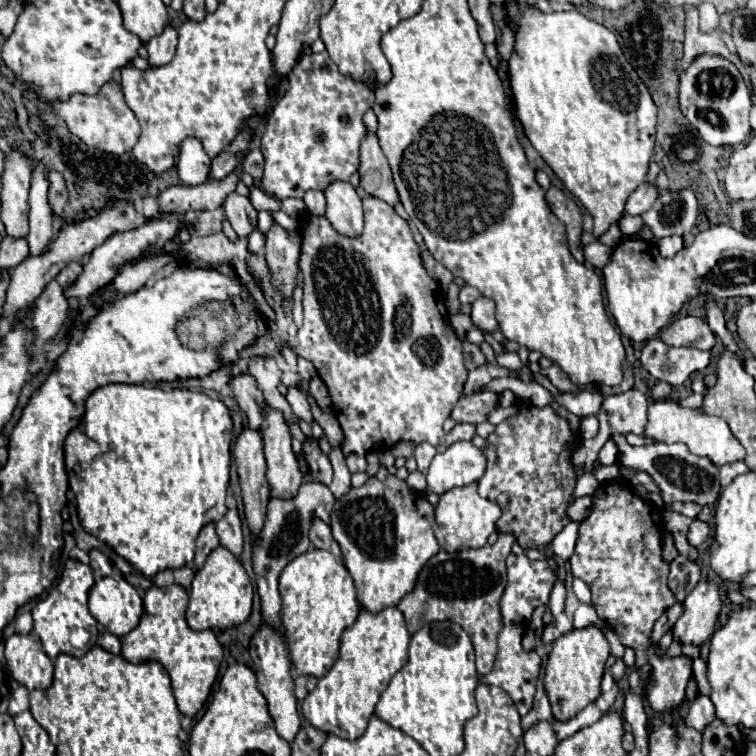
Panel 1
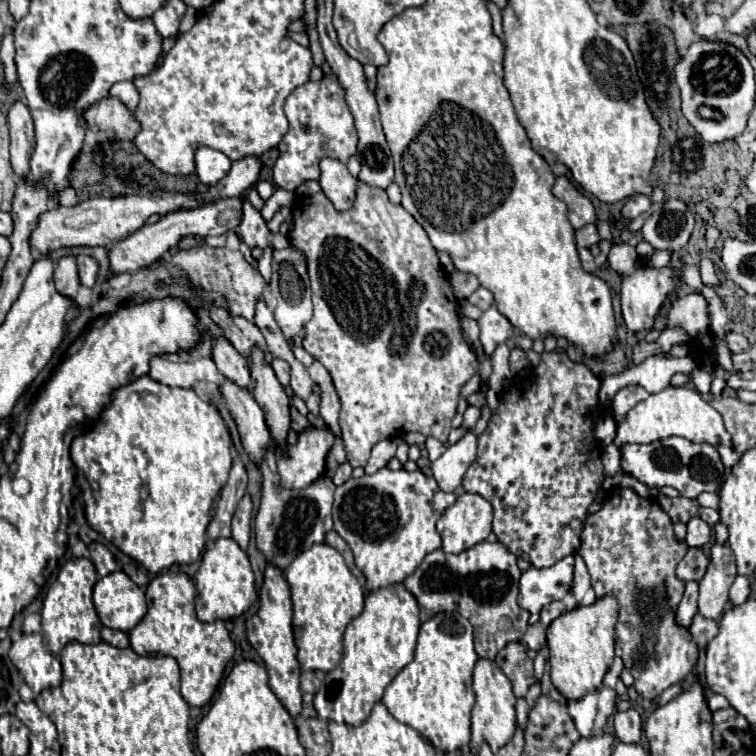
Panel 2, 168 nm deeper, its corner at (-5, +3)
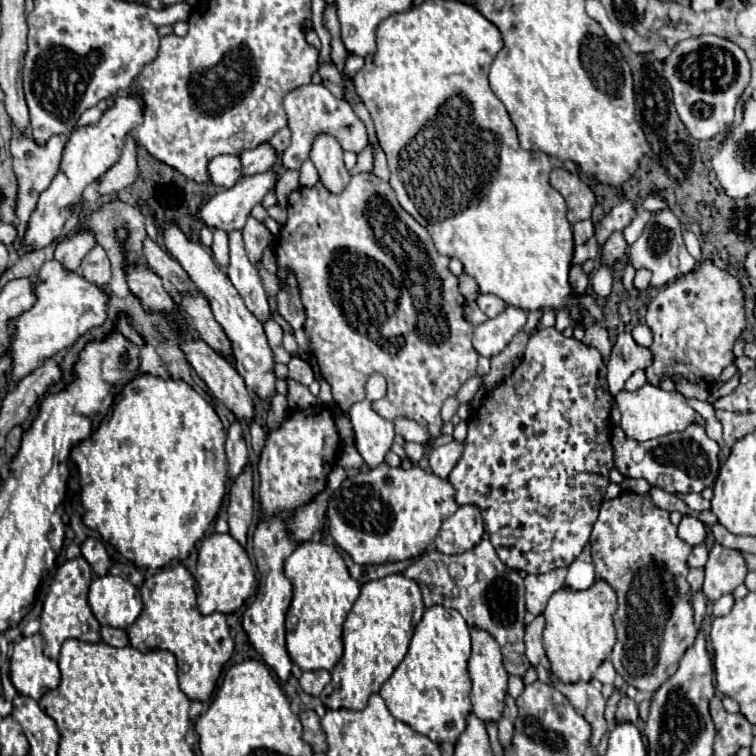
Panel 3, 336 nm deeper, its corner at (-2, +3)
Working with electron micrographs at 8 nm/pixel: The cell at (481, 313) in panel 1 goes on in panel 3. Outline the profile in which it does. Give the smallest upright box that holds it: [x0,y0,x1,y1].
[473,307,527,357]

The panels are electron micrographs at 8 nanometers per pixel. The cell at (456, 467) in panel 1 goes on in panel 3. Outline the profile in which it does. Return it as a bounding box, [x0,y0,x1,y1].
[429,441,463,479]

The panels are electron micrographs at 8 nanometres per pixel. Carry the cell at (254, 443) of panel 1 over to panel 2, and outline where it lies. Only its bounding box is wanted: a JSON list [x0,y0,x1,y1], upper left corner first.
[220,379,270,467]

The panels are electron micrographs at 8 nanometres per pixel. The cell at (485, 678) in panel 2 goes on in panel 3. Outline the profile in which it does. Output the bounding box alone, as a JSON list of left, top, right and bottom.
[469,627,507,721]

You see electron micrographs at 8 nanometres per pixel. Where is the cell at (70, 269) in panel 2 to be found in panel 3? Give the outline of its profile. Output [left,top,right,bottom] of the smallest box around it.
[55,229,97,271]

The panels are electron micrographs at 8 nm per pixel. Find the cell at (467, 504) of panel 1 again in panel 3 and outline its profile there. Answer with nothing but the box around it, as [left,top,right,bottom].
[435,505,483,555]

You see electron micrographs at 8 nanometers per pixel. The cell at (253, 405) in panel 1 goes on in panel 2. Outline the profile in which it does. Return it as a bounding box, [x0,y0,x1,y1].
[214,337,252,391]

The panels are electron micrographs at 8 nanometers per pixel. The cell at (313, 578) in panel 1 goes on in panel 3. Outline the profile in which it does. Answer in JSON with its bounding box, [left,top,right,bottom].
[285,543,359,671]

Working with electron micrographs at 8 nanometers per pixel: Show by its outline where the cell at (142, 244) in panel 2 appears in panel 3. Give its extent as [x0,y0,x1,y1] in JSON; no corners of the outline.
[197,171,275,233]

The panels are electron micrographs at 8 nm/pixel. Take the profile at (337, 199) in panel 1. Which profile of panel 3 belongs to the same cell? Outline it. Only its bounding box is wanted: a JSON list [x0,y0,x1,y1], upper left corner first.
[311,133,349,193]

